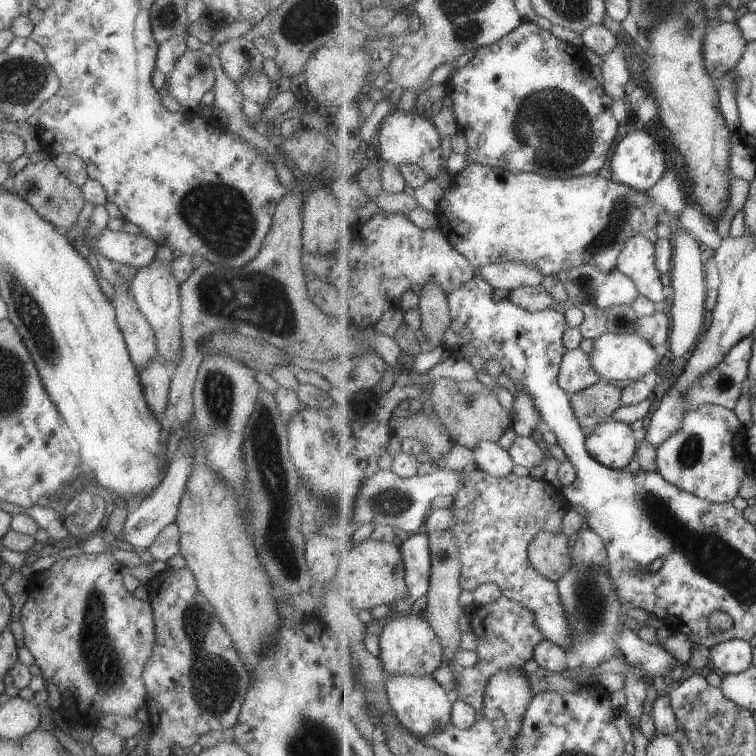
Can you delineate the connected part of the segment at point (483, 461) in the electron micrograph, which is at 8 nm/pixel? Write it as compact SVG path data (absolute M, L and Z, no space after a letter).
M482 441L474 454L475 464L497 477L507 477L516 466L513 454L500 443Z

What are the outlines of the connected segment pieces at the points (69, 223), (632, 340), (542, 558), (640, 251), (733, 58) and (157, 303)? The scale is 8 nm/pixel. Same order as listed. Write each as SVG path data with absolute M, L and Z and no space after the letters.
M53 158L30 161L23 170L15 174L12 181L14 182L12 190L28 201L42 218L51 222L56 228L66 232L77 225L79 214L86 204L81 188L60 172Z
M610 332L595 340L594 350L591 353L593 365L600 371L604 380L614 380L621 385L640 380L652 372L660 362L662 354L656 350L656 345L644 335L636 332L616 334Z
M540 532L529 546L529 553L532 564L557 583L575 564L570 538L566 533Z
M644 235L632 237L619 258L619 269L636 282L641 294L657 305L667 298L658 262L657 243Z
M722 22L712 26L705 40L708 72L718 83L734 72L747 52L749 40L738 22Z
M154 259L148 266L138 269L131 284L131 294L137 307L144 313L156 335L157 349L161 358L173 370L181 359L182 335L179 284L172 275L171 262Z

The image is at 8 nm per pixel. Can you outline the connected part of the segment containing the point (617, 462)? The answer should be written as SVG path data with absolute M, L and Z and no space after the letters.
M610 420L588 434L587 447L602 464L615 469L627 469L638 458L638 438L631 424Z

